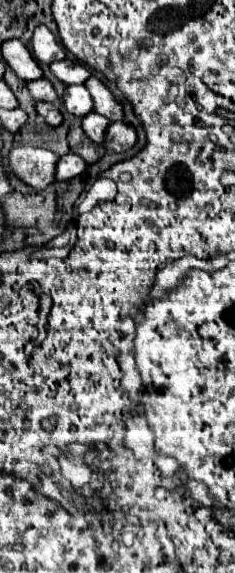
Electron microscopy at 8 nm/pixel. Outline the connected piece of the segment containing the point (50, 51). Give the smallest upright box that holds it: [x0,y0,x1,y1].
[31,24,65,64]

